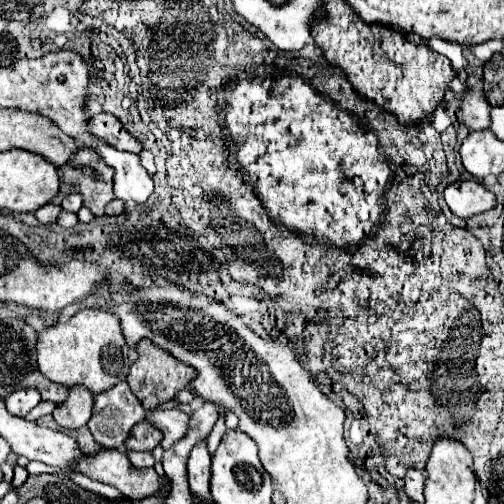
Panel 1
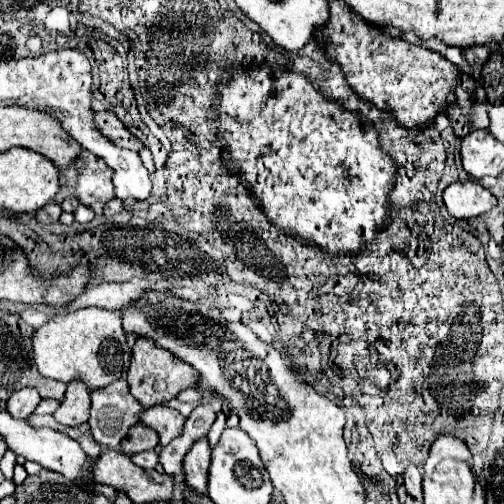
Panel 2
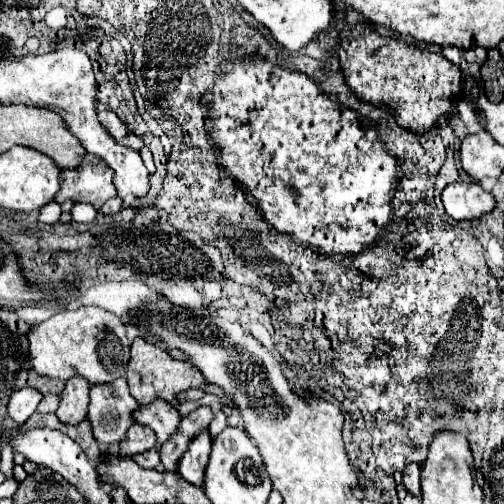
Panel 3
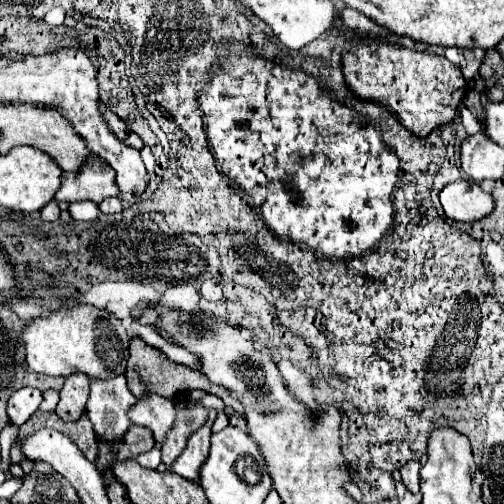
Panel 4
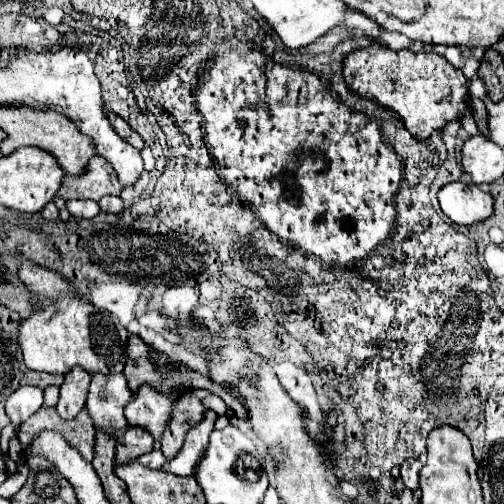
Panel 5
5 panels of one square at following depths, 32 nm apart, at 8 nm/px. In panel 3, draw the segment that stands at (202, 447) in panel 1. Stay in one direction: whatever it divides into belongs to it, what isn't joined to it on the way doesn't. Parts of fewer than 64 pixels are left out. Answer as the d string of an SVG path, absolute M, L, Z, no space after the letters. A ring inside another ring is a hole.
M206 428L204 432L196 434L196 438L192 438L192 444L180 458L180 464L176 464L176 472L190 484L202 486L208 456L210 456L210 432Z

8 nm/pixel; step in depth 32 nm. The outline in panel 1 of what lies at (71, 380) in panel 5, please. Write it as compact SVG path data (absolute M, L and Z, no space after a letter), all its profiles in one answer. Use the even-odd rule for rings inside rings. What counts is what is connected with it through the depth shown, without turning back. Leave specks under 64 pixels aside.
M68 388L68 400L60 404L52 416L68 430L88 424L92 416L92 394L88 388Z

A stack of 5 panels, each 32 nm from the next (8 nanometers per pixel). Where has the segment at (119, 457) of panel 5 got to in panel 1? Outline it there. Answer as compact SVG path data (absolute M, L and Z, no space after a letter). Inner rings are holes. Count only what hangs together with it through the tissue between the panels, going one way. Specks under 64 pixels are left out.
M140 422L132 428L128 440L124 442L124 448L128 452L140 452L140 450L154 450L162 440L160 430L152 428L148 422Z

